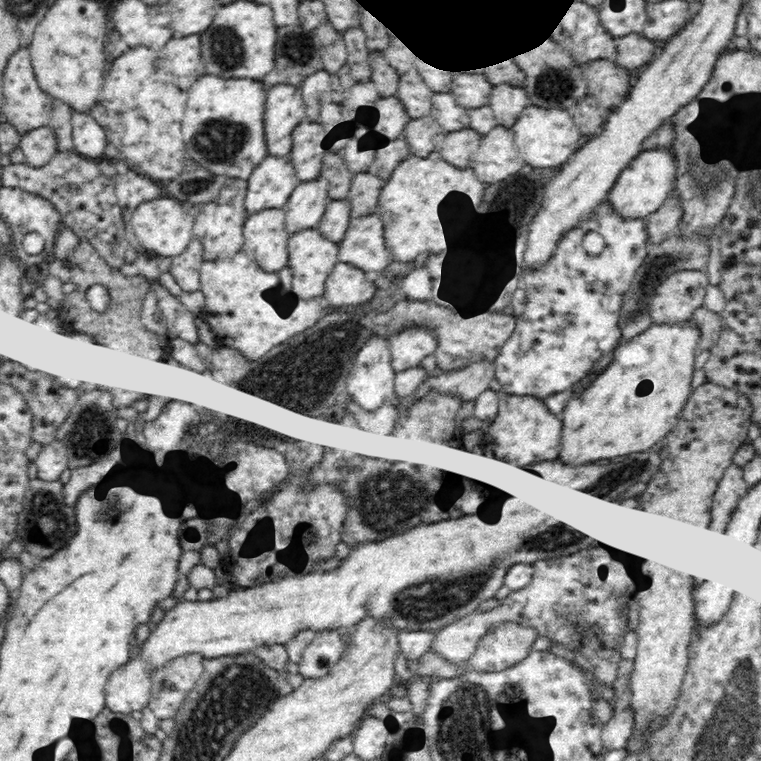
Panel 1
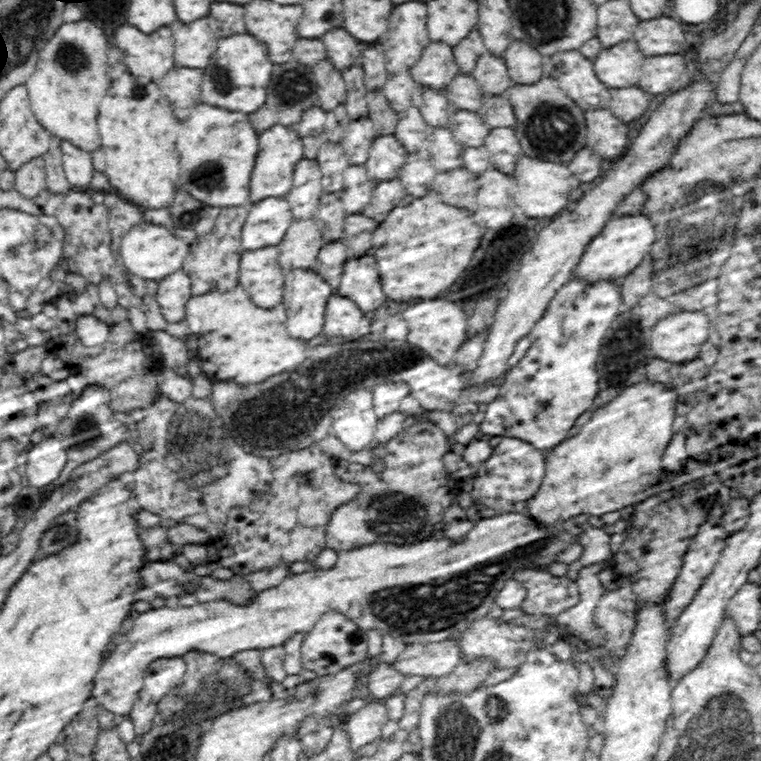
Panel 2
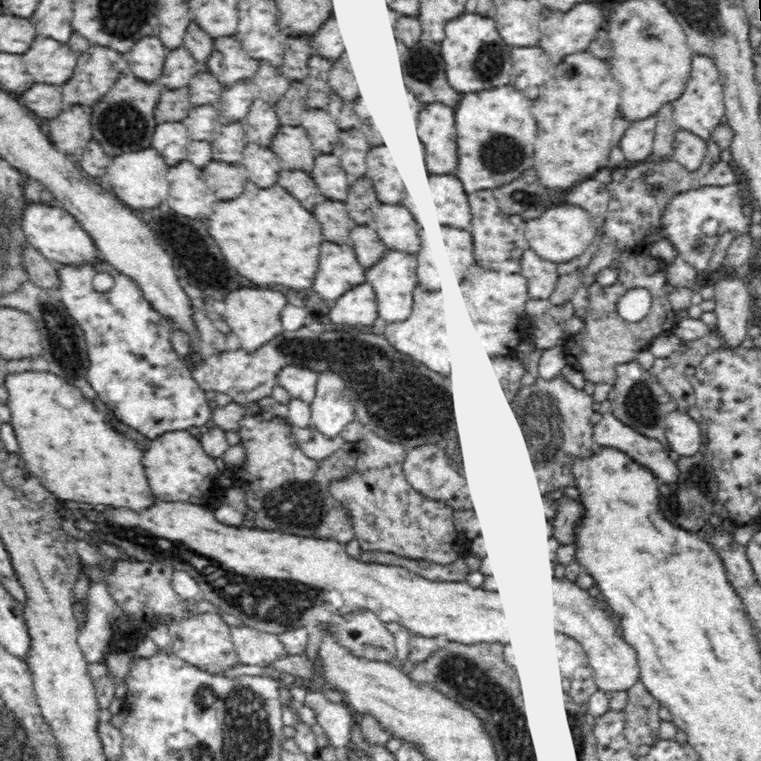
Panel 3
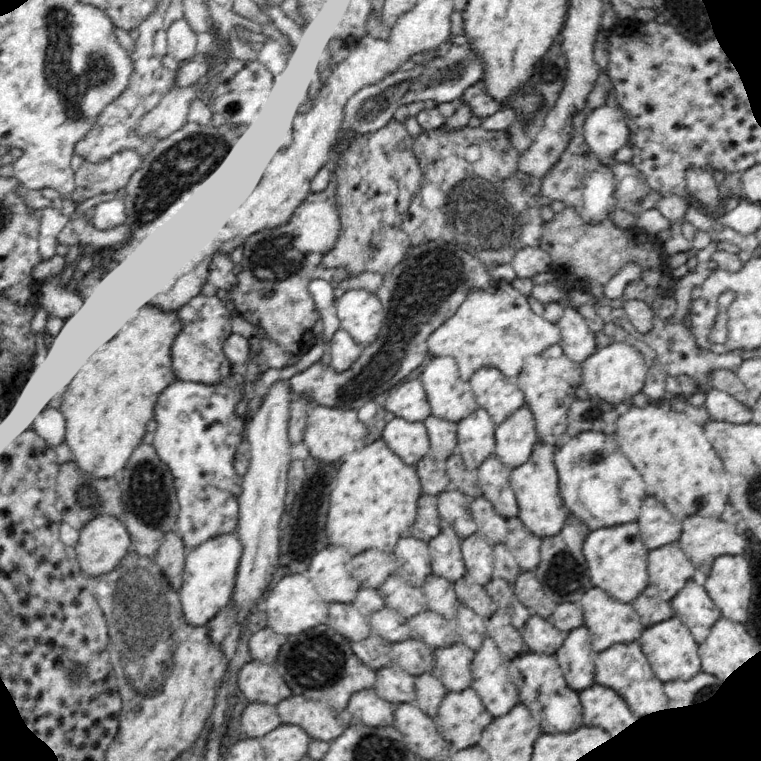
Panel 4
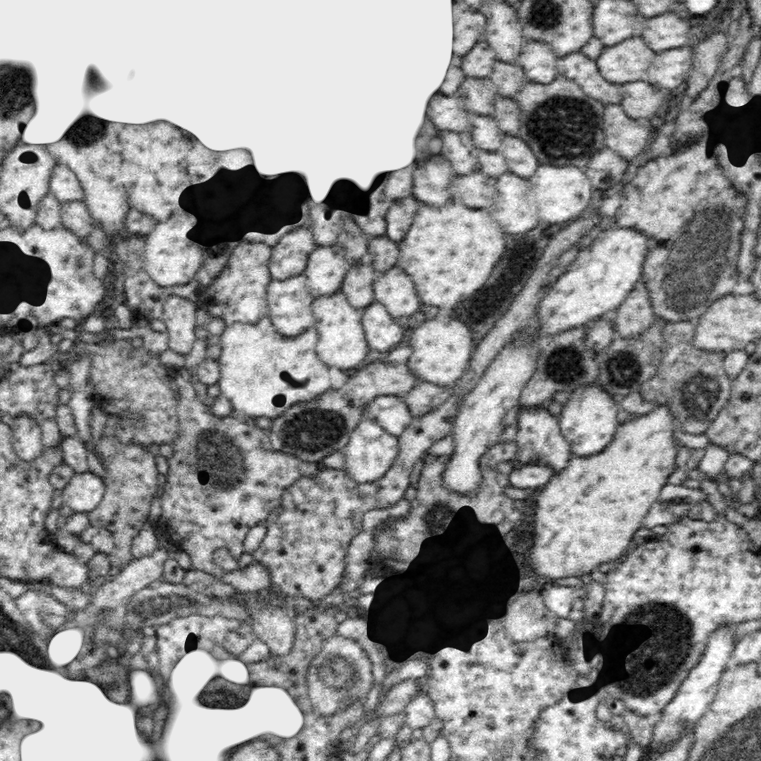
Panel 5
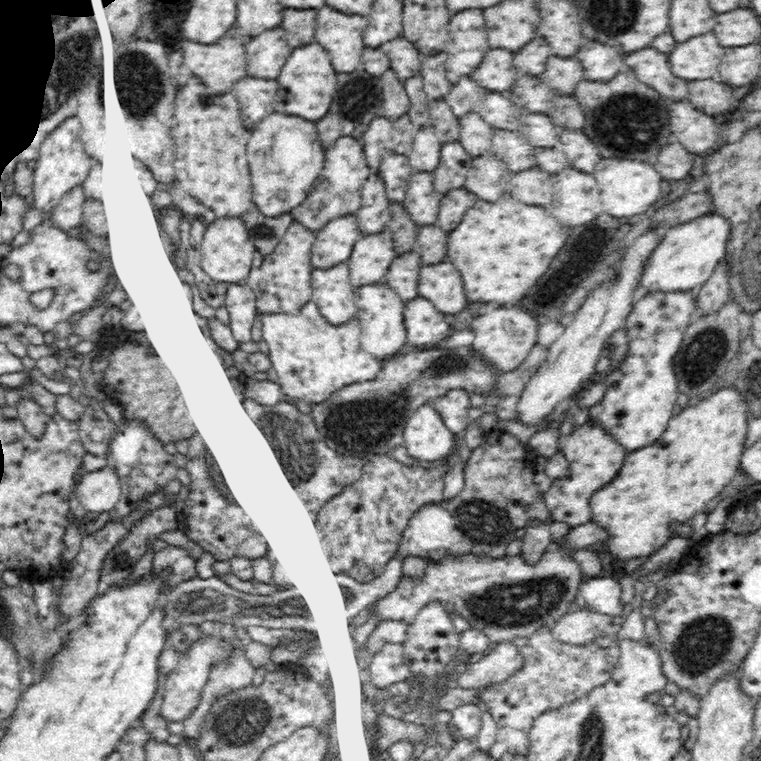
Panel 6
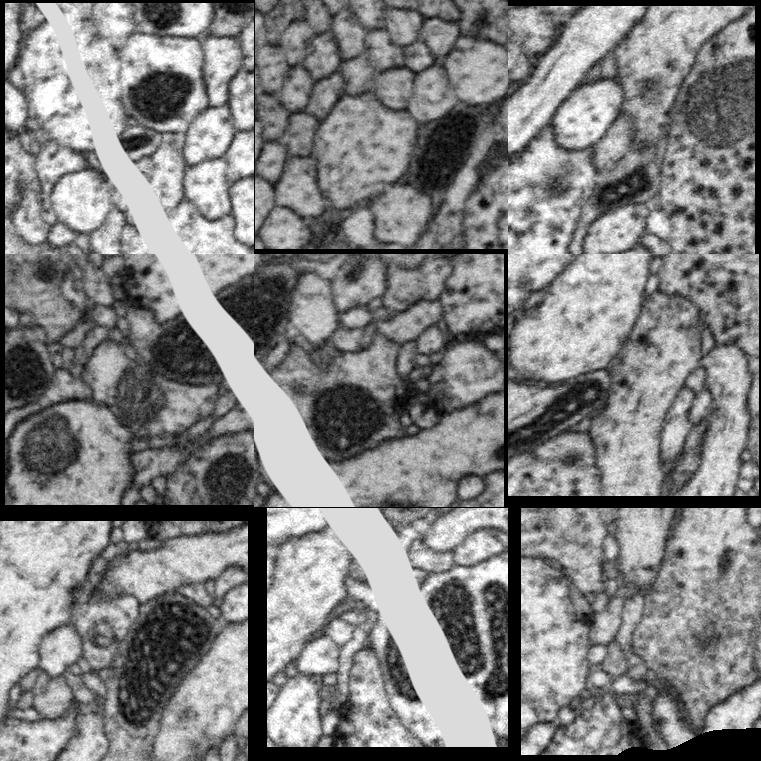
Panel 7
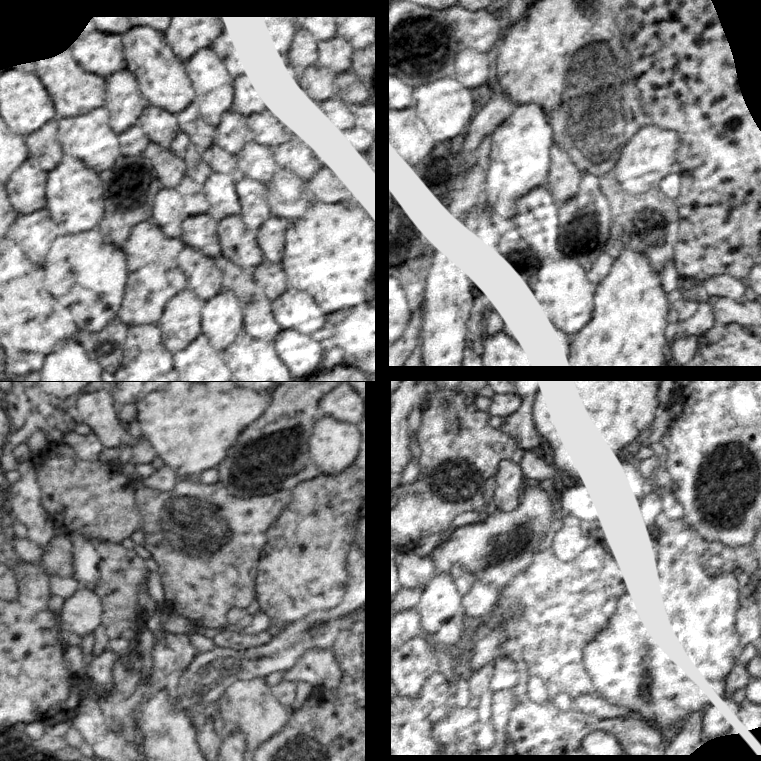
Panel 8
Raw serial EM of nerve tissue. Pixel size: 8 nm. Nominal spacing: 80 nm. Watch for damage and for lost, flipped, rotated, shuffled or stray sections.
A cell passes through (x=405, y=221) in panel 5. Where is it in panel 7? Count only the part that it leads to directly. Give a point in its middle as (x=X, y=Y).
(x=326, y=93)

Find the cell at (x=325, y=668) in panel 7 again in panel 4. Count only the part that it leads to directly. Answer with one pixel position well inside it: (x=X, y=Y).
(x=180, y=44)

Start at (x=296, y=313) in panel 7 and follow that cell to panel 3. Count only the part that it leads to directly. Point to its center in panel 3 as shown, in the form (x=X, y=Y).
(x=332, y=409)

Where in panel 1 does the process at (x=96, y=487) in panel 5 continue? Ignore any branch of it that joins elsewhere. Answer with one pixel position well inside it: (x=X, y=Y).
(x=52, y=464)

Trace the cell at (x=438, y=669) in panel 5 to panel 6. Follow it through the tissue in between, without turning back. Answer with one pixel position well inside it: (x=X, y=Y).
(x=556, y=672)

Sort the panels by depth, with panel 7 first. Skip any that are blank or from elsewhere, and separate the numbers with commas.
7, 1, 3, 2, 4, 6, 8, 5

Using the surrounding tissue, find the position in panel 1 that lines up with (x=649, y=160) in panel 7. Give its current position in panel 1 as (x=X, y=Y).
(x=707, y=227)

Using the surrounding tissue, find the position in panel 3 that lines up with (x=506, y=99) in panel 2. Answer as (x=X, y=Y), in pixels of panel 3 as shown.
(x=164, y=96)

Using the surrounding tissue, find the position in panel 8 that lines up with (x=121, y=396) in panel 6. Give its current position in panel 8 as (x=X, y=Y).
(x=60, y=512)

